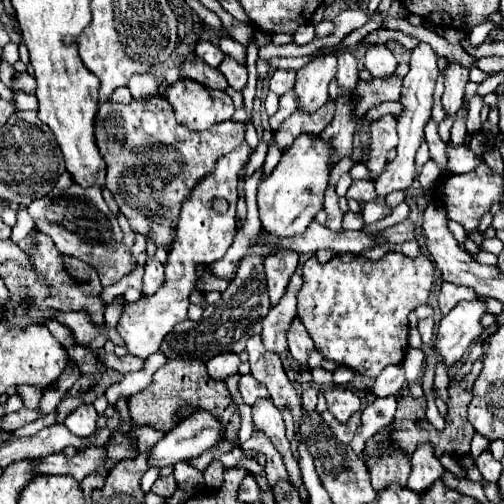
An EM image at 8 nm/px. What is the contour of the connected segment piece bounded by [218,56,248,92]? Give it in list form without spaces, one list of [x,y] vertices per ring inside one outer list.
[[[226,56],[218,70],[224,74],[224,78],[228,80],[228,86],[232,86],[234,90],[238,90],[238,92],[240,92],[240,90],[246,86],[248,70],[246,70],[246,66],[240,66],[234,58]]]

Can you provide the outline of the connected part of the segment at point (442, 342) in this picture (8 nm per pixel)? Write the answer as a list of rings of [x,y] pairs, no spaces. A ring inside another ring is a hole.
[[[480,300],[460,302],[450,314],[440,320],[434,348],[448,368],[452,368],[464,356],[468,346],[484,332],[478,322],[484,312],[486,306]]]

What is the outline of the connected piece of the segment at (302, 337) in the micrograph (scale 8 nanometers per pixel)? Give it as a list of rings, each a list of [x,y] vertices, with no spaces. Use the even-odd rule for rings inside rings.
[[[298,316],[292,320],[292,328],[288,328],[288,350],[298,360],[298,364],[306,364],[308,352],[314,350],[314,342],[304,330],[304,324],[298,320]]]

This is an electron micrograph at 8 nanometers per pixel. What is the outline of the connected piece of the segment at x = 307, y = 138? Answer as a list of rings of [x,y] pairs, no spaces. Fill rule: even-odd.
[[[302,134],[292,148],[284,152],[284,158],[258,186],[258,210],[262,230],[272,236],[296,236],[308,228],[316,212],[322,210],[324,190],[330,174],[330,146],[320,136]]]

